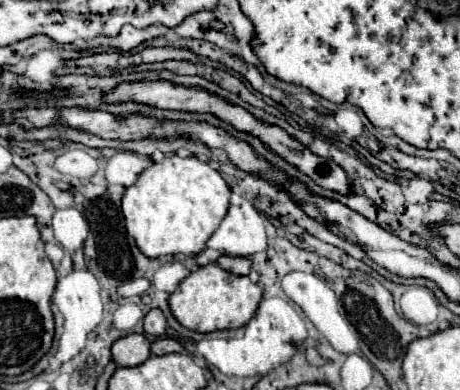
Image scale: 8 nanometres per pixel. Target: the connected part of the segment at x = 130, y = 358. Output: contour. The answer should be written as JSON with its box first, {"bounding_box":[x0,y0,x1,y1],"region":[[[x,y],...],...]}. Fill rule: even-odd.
{"bounding_box":[113,333,151,367],"region":[[[131,333],[113,343],[113,361],[117,367],[137,367],[151,355],[151,343],[145,335]]]}

